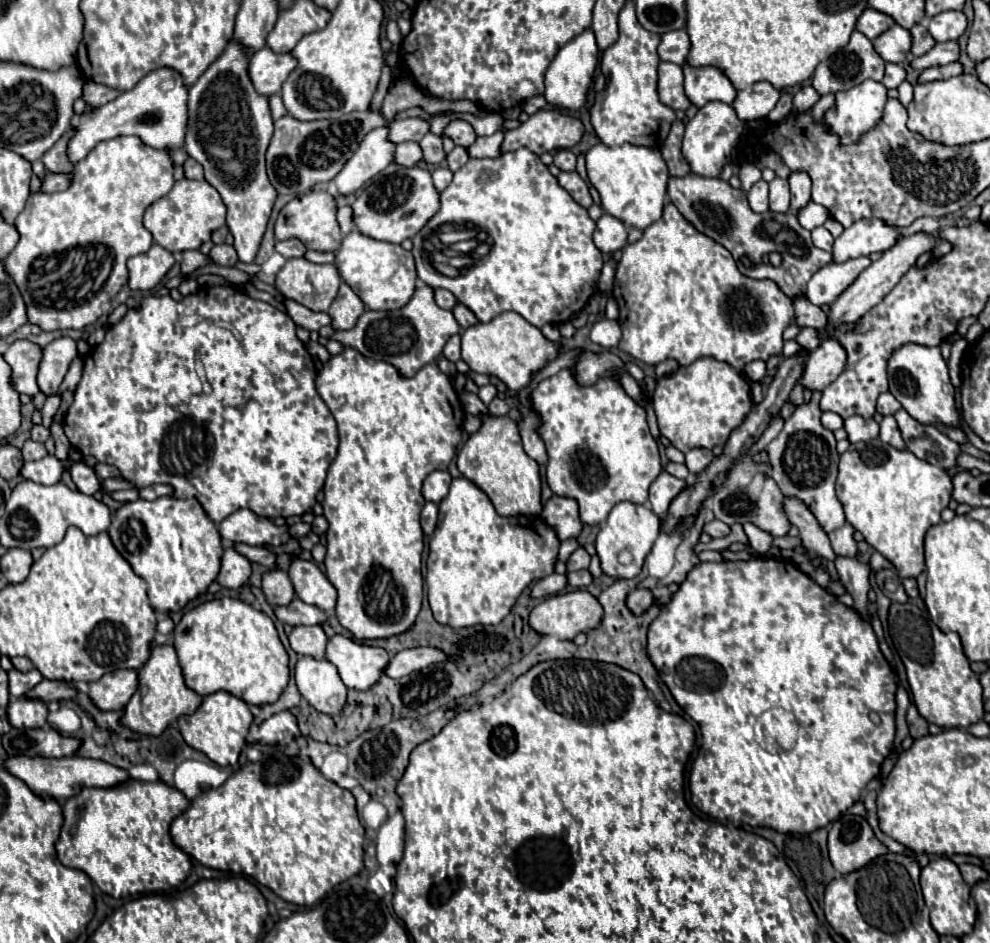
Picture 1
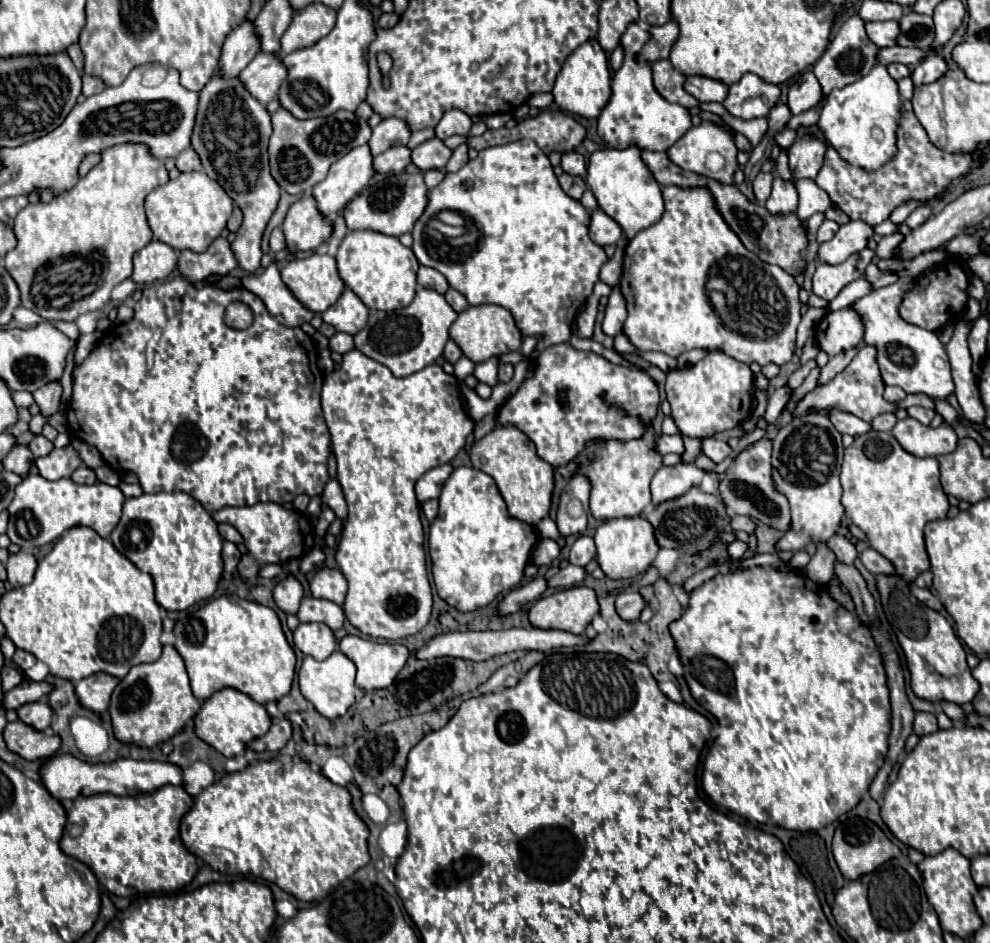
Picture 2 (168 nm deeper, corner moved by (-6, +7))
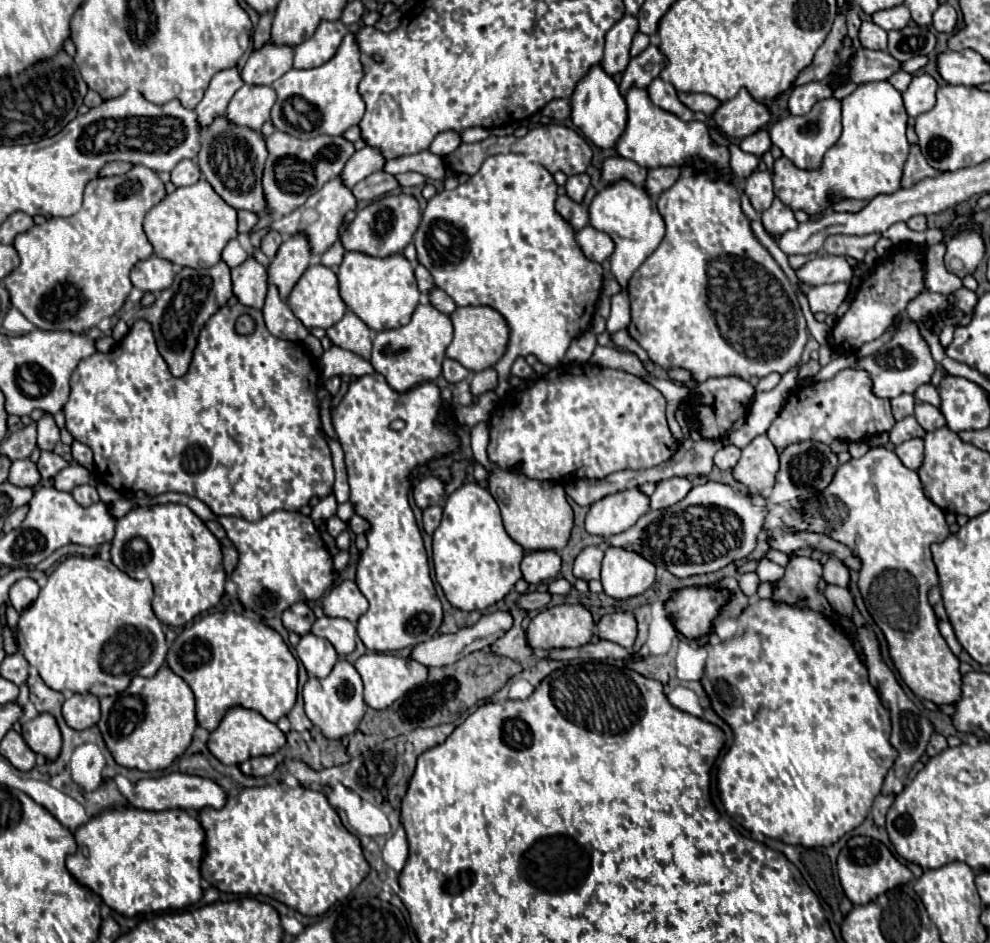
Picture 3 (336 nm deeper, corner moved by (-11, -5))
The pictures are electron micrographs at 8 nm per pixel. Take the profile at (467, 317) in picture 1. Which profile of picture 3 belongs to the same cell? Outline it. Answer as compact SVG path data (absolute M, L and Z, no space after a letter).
M435 288L435 292L431 292L429 302L431 302L439 312L443 312L443 314L447 314L447 316L451 316L453 310L457 308L457 304L451 300L451 296L447 296L441 288Z

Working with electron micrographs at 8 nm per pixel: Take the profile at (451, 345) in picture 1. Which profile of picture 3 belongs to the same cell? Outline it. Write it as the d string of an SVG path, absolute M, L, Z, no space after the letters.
M445 358L443 360L443 376L449 384L457 384L461 380L465 380L469 376L469 370L463 368L457 360L451 360L451 358Z

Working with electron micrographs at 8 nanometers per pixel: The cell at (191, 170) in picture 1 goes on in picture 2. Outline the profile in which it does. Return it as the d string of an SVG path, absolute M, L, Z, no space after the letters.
M186 148L186 152L182 152L182 156L176 156L176 168L180 172L192 172L192 170L202 170L200 158L194 152L194 148Z

